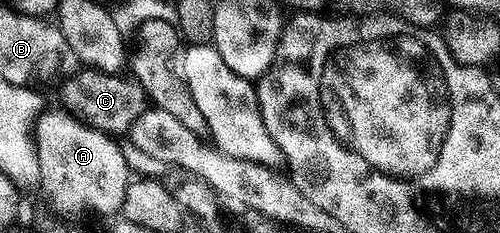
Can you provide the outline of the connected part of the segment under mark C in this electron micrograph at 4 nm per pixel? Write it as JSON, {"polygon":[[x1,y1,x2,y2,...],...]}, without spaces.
{"polygon":[[78,69,60,84,60,106,72,112,89,127,99,129,104,135,114,137,128,136,129,130,147,110,145,90,136,79,125,73,112,75,92,69]]}

